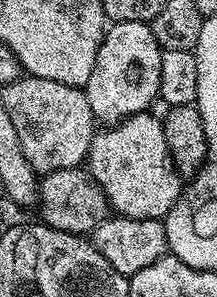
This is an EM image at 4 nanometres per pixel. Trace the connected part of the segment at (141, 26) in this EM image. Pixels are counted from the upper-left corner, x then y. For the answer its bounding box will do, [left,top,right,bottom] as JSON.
[83,22,161,124]

